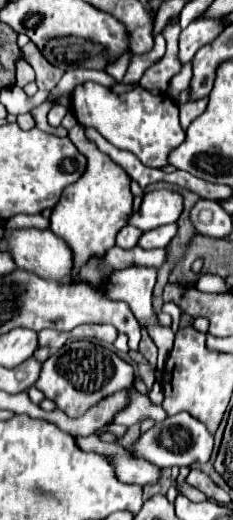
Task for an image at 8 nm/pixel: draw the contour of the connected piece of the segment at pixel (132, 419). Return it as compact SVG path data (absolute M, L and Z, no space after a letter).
M131 390L131 402L127 404L127 410L121 410L114 416L114 423L131 426L139 420L143 420L145 416L151 416L153 414L153 420L159 422L159 420L165 420L167 414L161 406L155 406L151 404L151 400L147 396L143 396L141 392L137 390Z

